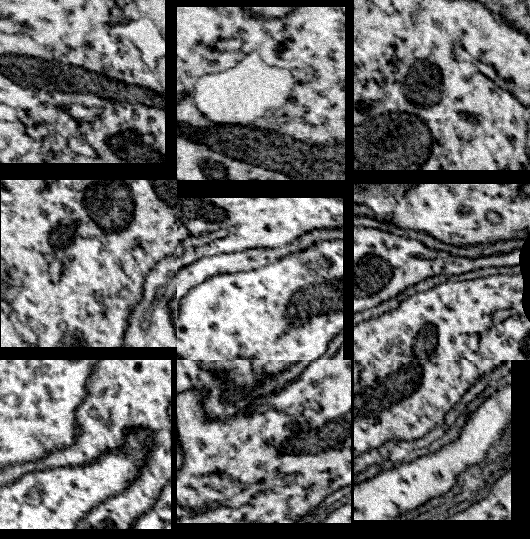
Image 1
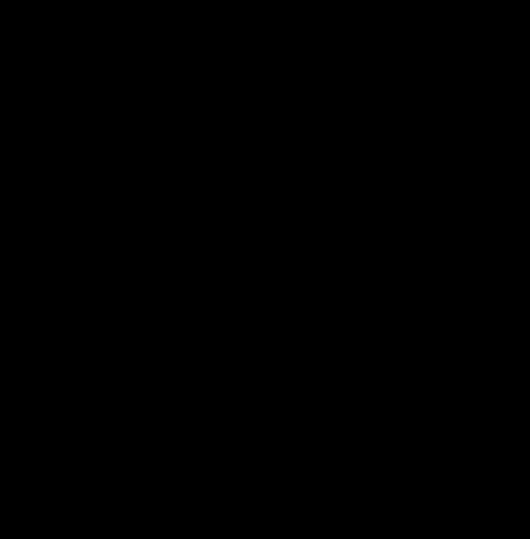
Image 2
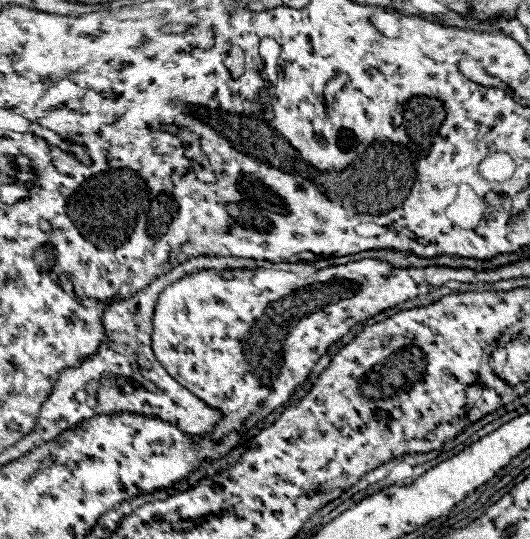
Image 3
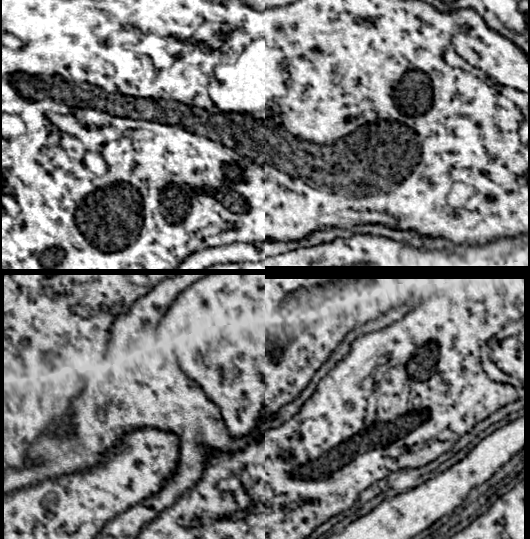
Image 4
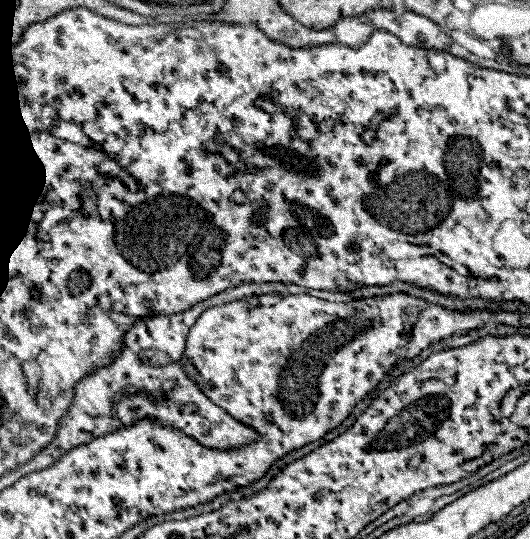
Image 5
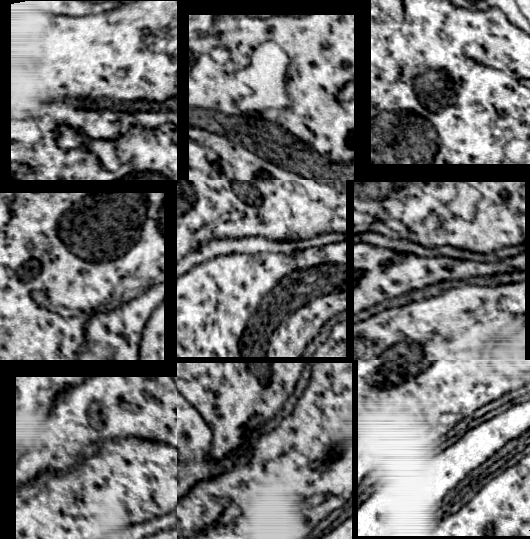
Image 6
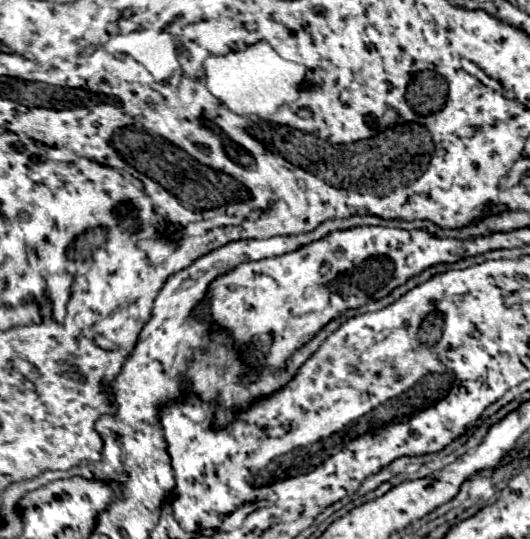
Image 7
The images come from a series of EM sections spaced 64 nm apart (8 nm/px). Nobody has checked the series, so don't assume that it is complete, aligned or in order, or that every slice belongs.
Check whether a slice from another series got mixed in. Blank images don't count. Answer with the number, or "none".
none

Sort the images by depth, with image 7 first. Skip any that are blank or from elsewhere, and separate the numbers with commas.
7, 1, 4, 6, 3, 5

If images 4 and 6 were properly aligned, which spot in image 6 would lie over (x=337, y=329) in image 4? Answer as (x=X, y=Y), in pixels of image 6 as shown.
(x=310, y=316)

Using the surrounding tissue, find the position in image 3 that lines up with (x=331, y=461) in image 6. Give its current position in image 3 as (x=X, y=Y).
(x=331, y=451)

